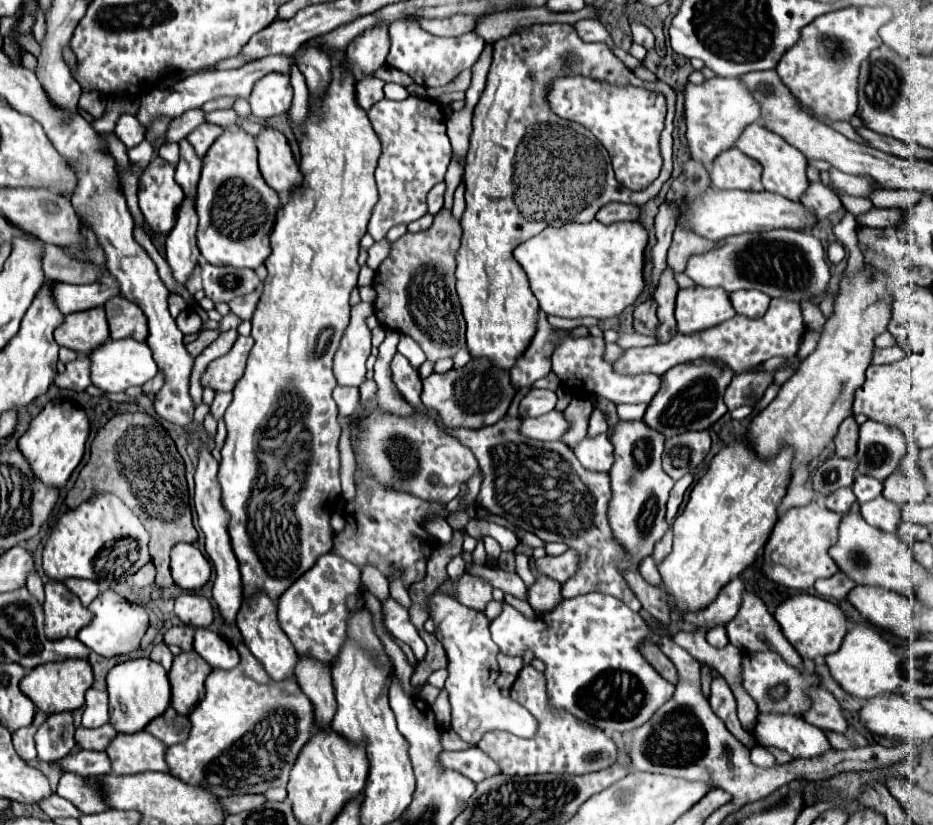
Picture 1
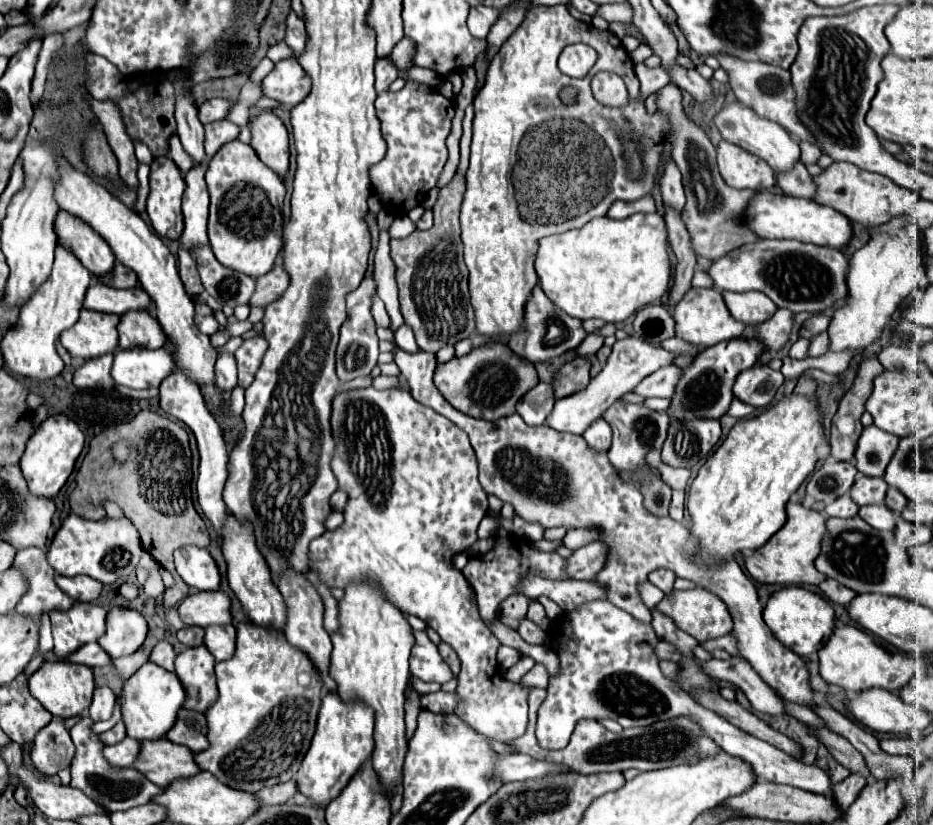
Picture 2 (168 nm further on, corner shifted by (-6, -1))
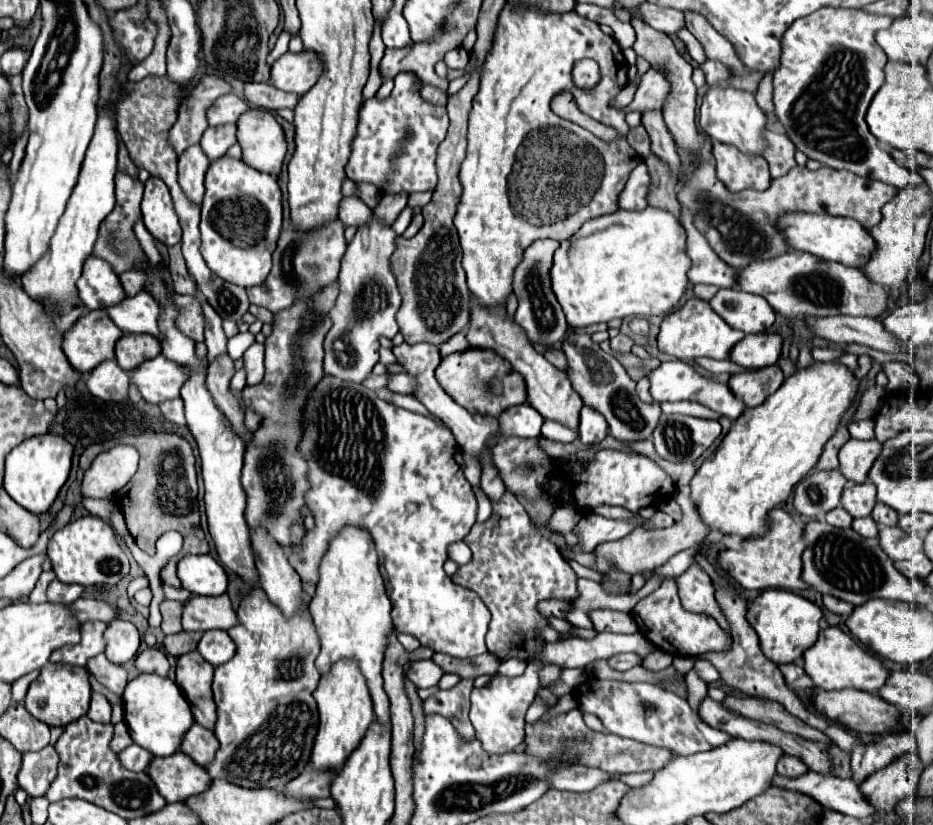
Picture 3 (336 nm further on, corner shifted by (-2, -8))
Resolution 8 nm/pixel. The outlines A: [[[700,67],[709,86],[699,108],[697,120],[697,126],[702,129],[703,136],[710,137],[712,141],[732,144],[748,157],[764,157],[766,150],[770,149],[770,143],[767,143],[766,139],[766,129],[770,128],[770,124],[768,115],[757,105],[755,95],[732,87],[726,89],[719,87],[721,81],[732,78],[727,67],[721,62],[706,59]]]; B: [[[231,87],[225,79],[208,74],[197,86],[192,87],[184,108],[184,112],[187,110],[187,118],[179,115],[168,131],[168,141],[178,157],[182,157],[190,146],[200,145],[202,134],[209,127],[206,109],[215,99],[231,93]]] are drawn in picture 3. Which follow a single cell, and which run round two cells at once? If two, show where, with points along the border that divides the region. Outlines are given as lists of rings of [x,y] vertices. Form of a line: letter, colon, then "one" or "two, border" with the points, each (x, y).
A: one
B: one

